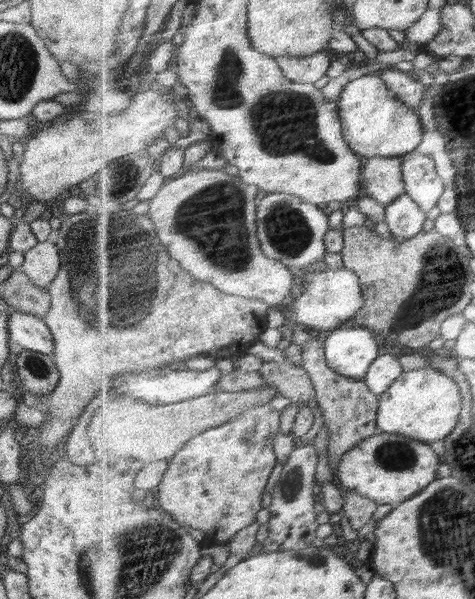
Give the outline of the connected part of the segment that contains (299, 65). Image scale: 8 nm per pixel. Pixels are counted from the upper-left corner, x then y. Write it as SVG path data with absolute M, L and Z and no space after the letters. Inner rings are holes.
M326 51L312 56L284 56L278 60L289 78L302 83L324 83L333 64Z

